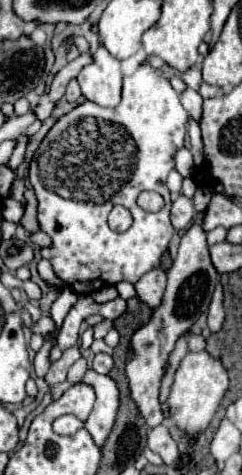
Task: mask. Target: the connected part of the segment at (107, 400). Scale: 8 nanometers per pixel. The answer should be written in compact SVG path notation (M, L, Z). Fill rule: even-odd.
M89 369L83 377L83 383L93 387L95 391L95 407L85 421L85 429L91 433L95 445L103 445L105 437L109 435L109 429L113 427L117 407L119 407L119 391L115 381L109 375L99 375L93 369Z

